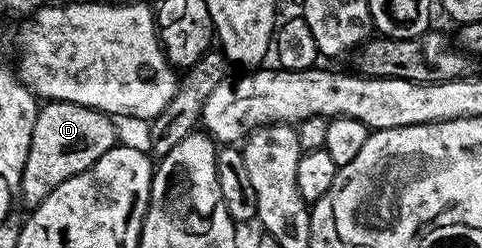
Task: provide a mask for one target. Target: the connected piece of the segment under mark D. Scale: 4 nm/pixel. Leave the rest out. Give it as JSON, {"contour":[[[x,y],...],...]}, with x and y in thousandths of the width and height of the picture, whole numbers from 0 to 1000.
{"contour":[[[110,403],[81,431],[66,524],[66,577],[44,714],[46,831],[73,847],[133,726],[178,690],[216,621],[243,585],[239,492],[210,444],[174,423]]]}

